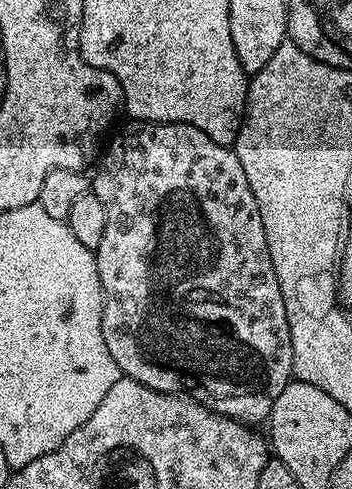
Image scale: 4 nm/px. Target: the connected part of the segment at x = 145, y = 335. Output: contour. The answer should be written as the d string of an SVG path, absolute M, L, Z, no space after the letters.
M167 121L161 123L134 123L131 126L131 129L126 129L123 133L116 134L111 139L110 146L107 149L105 146L101 150L100 156L96 161L98 170L92 173L92 192L100 199L100 203L104 203L104 211L108 214L108 224L104 226L104 239L100 239L100 247L94 255L98 274L100 275L100 283L102 284L102 330L104 331L104 343L108 343L108 351L118 365L118 372L121 376L131 377L136 383L144 383L144 387L152 387L152 391L176 393L189 397L190 400L198 402L205 409L210 409L212 412L220 414L221 417L233 417L234 420L241 421L243 425L257 426L257 421L265 422L269 418L272 411L272 403L276 403L276 398L280 395L280 391L284 391L286 384L292 380L294 371L292 355L294 352L292 351L292 335L288 327L288 315L284 311L284 295L280 295L280 279L276 279L276 267L272 267L272 255L268 255L268 239L264 239L264 223L260 223L260 207L256 207L256 195L252 195L252 187L248 187L248 179L244 176L244 167L240 167L240 159L236 159L233 148L208 139L208 135L204 135L204 131L200 131L188 123L168 123Z

